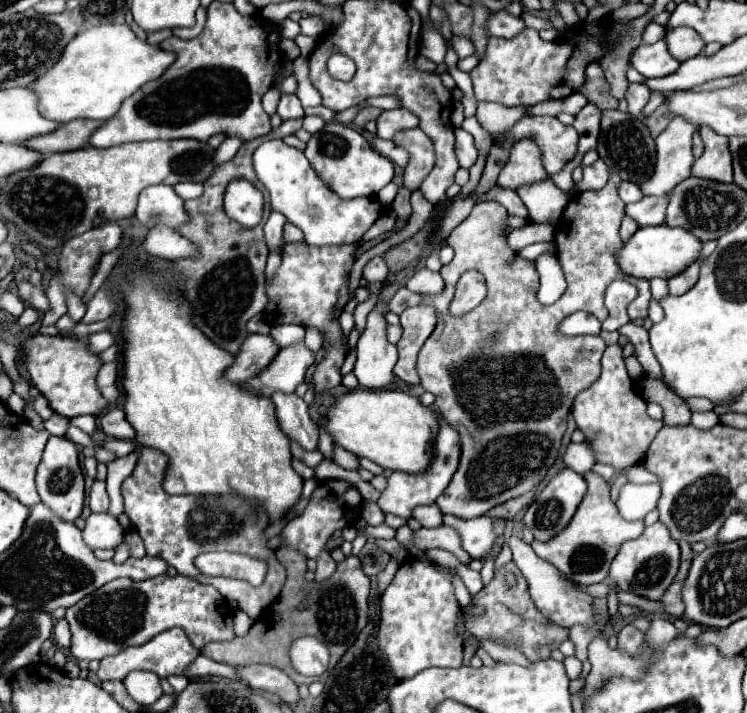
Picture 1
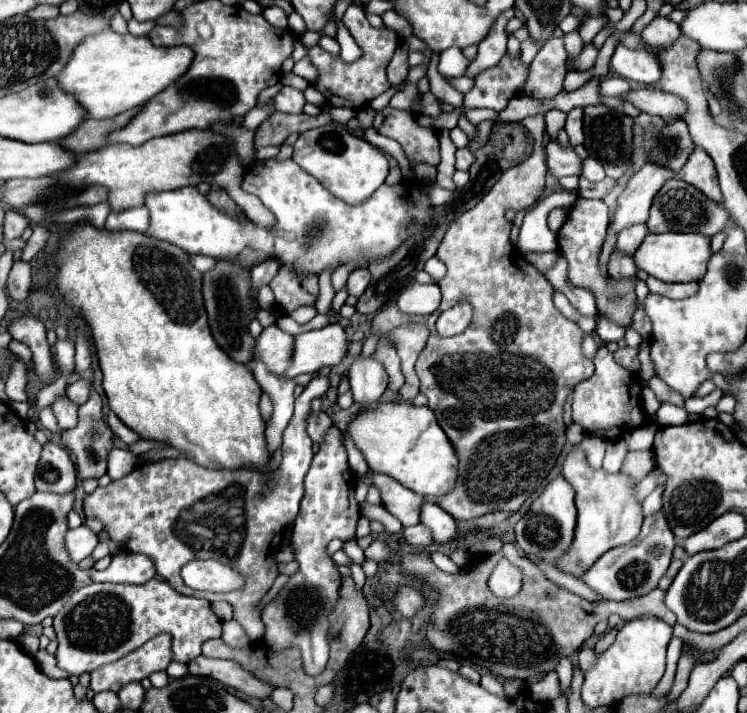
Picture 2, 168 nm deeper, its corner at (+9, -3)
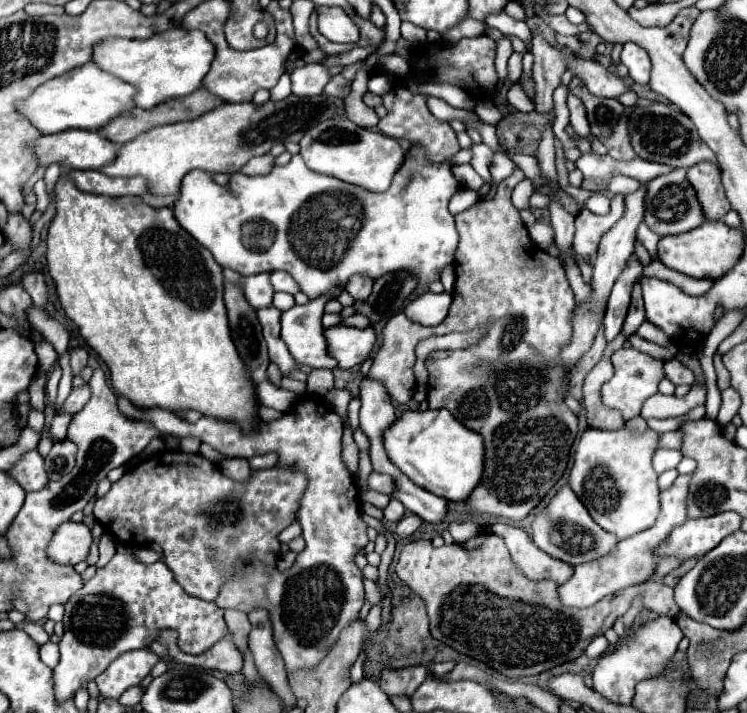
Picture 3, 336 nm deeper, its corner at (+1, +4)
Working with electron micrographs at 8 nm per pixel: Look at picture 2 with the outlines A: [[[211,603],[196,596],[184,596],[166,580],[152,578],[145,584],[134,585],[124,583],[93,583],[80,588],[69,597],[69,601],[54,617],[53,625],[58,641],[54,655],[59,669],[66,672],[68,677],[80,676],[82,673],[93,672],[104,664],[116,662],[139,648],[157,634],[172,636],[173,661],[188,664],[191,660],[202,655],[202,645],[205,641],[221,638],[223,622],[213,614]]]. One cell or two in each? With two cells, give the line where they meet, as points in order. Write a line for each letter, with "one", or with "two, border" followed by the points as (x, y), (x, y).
A: one

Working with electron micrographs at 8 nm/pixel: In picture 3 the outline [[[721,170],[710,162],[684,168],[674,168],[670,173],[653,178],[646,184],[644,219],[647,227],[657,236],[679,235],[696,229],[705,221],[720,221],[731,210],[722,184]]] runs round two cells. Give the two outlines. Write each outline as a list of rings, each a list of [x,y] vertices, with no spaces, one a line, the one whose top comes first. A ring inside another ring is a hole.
[[[710,162],[698,163],[686,170],[707,221],[720,221],[731,210],[720,172],[719,166]]]
[[[674,168],[670,173],[649,181],[646,184],[644,207],[643,221],[661,238],[687,233],[706,221],[700,202],[697,201],[696,190],[689,184],[684,168]]]

